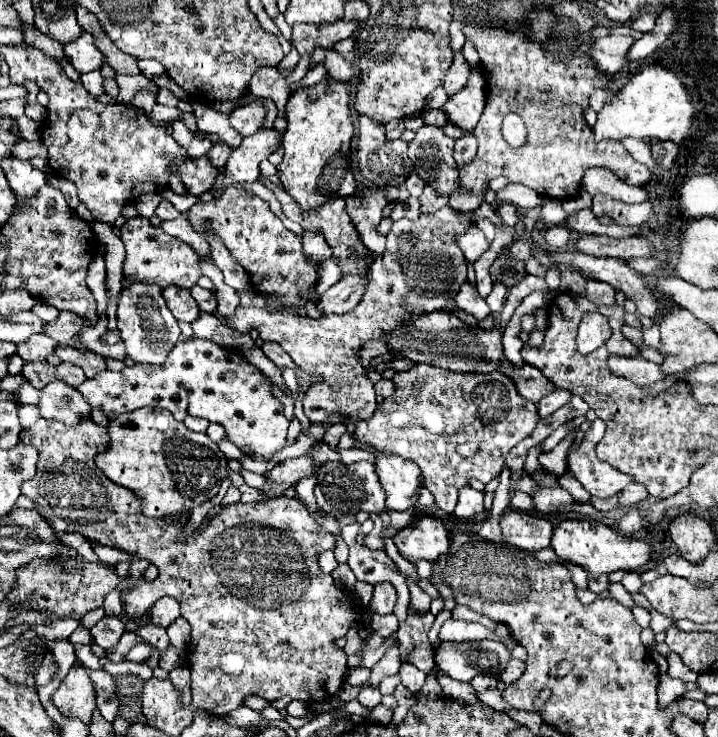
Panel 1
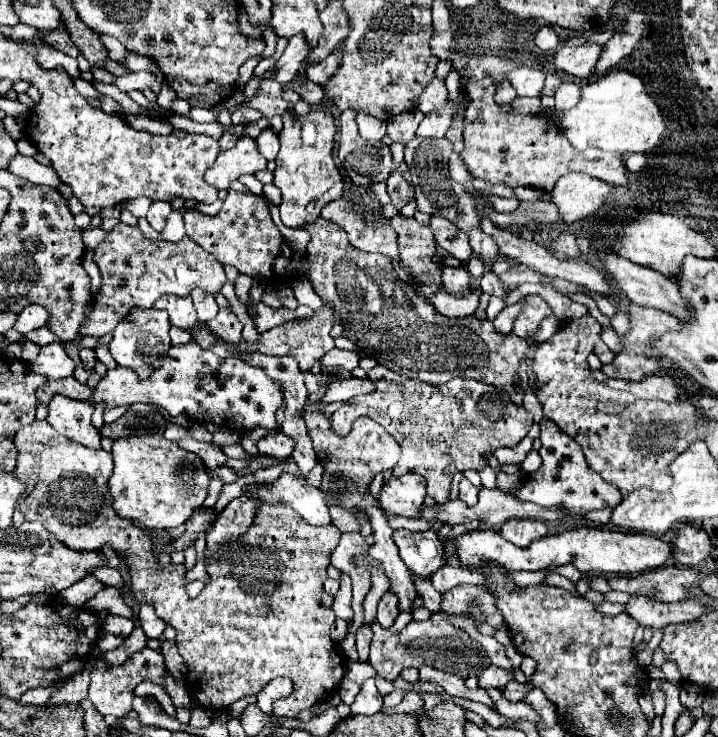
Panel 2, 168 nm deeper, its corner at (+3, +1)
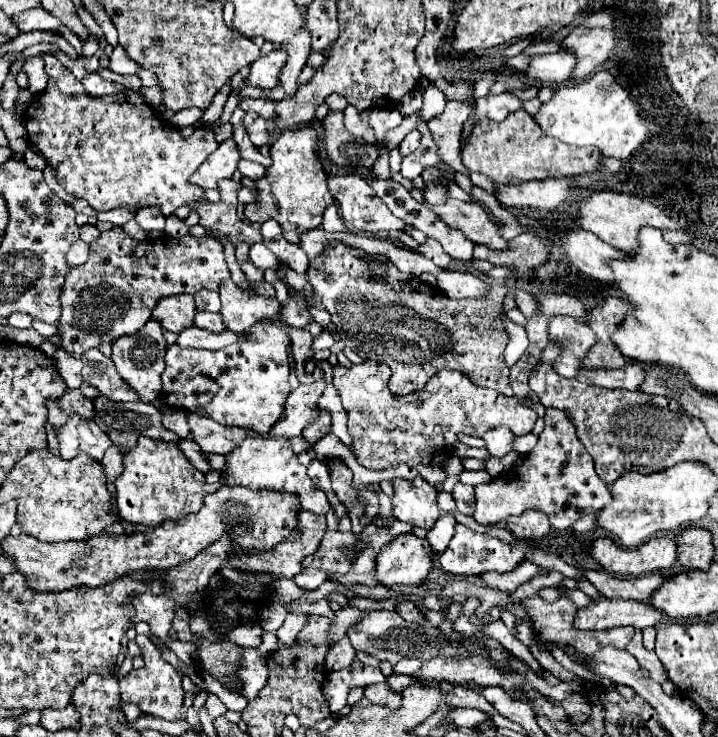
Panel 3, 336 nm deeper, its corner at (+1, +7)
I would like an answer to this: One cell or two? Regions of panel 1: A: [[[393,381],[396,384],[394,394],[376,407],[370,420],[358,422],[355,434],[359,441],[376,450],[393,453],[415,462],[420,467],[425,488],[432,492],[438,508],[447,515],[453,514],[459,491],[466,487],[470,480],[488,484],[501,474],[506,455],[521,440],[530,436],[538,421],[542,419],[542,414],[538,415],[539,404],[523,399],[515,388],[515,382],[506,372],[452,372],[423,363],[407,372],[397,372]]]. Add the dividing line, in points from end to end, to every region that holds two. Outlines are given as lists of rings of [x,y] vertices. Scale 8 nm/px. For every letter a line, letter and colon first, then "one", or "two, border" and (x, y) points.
A: one

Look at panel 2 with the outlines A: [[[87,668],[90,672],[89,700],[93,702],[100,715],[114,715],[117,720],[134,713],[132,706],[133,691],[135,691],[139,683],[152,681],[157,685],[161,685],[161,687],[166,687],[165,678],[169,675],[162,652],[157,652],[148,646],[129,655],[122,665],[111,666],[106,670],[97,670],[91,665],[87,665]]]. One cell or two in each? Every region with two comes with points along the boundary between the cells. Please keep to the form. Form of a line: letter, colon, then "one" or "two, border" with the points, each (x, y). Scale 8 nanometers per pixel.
A: one

